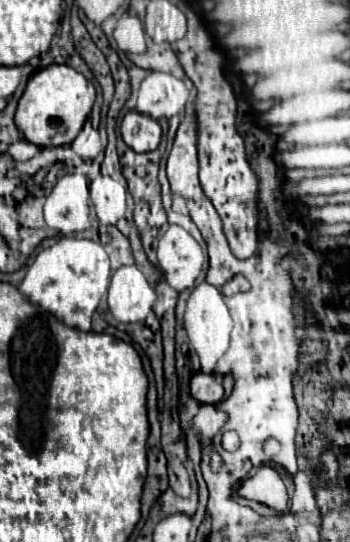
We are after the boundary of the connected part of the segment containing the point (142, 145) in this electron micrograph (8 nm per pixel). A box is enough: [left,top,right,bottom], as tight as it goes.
[120,111,162,153]

